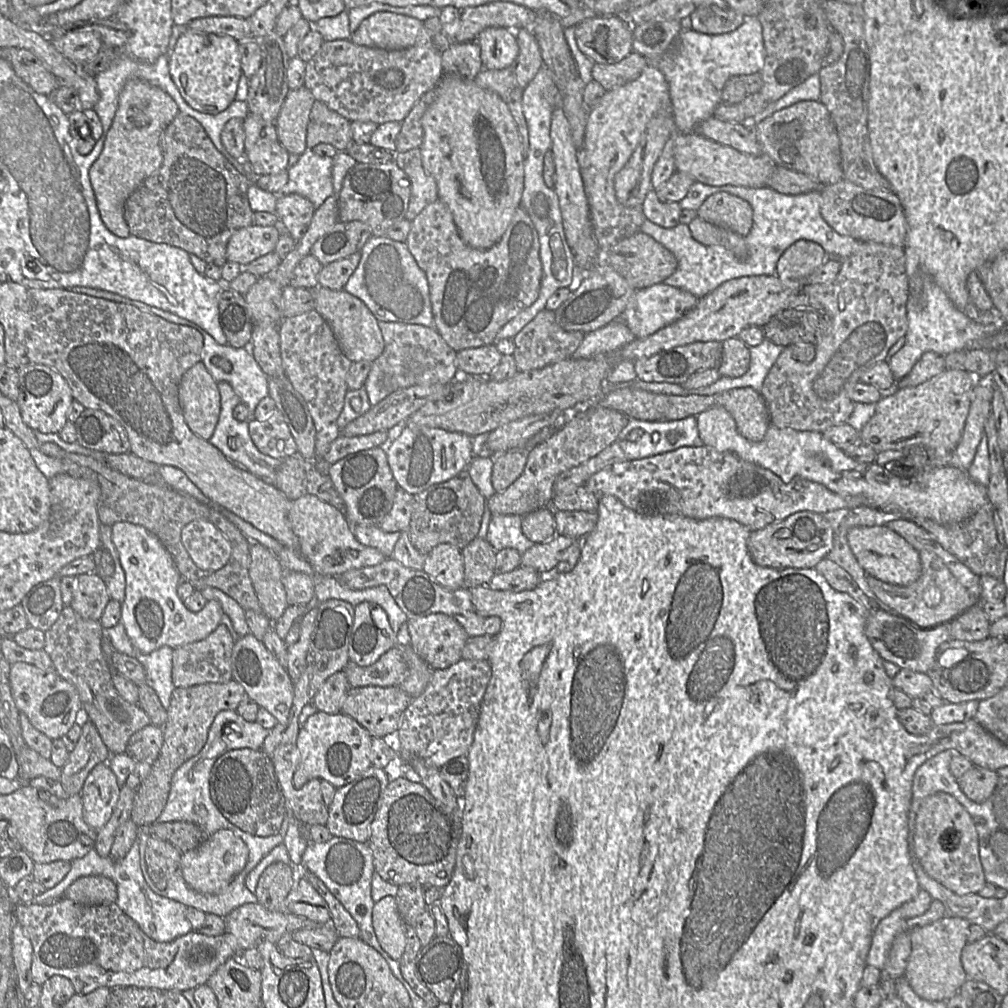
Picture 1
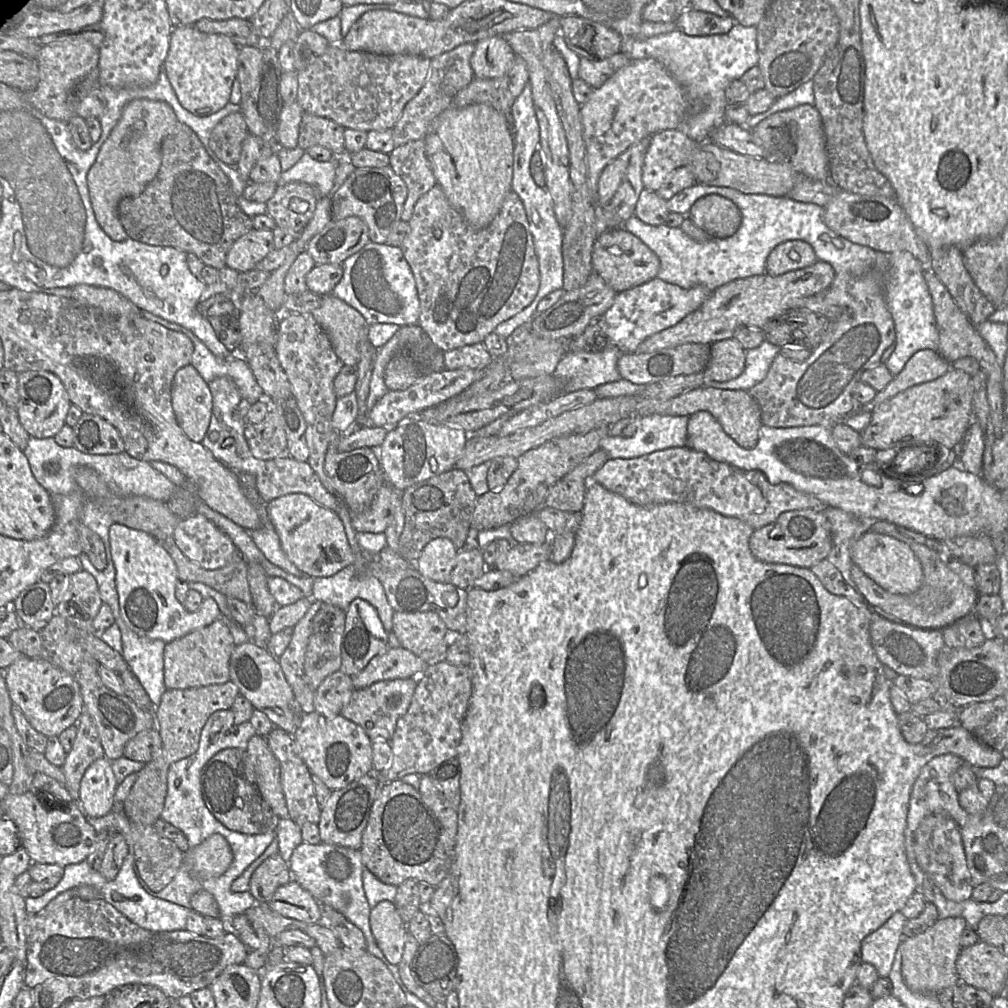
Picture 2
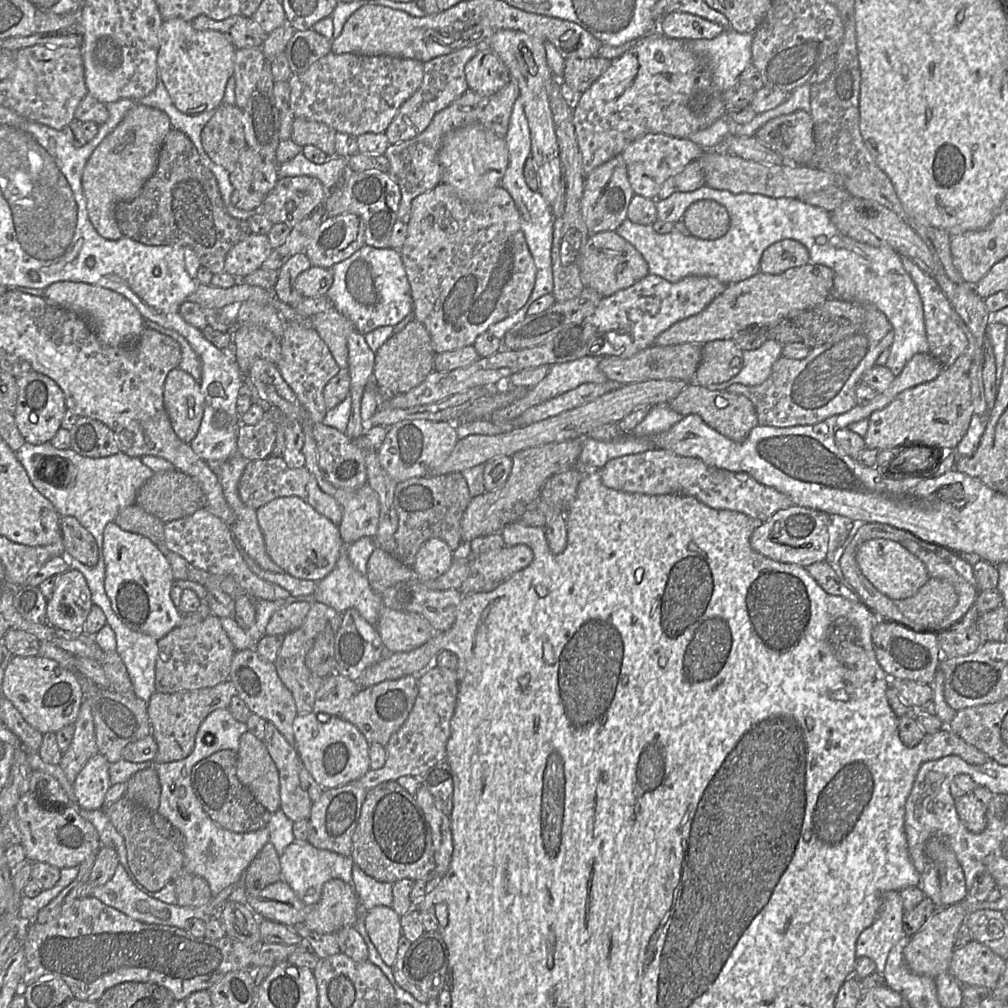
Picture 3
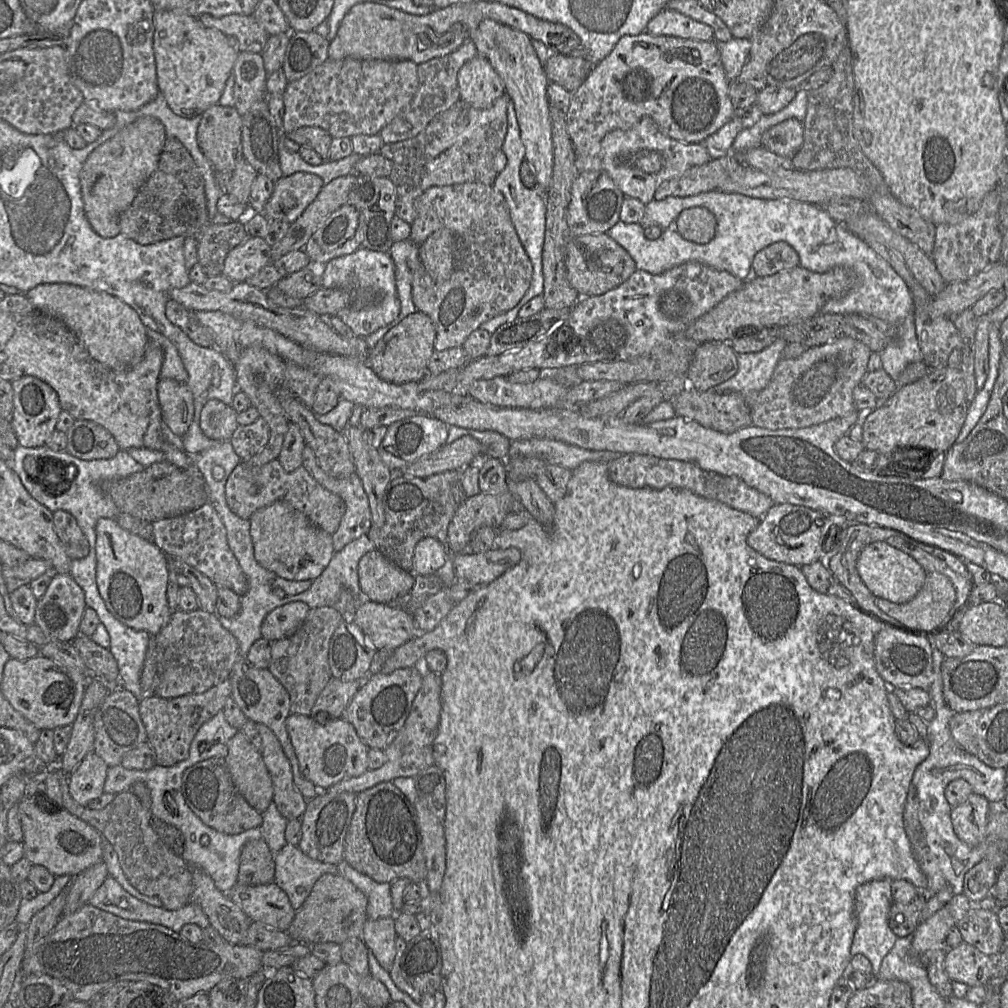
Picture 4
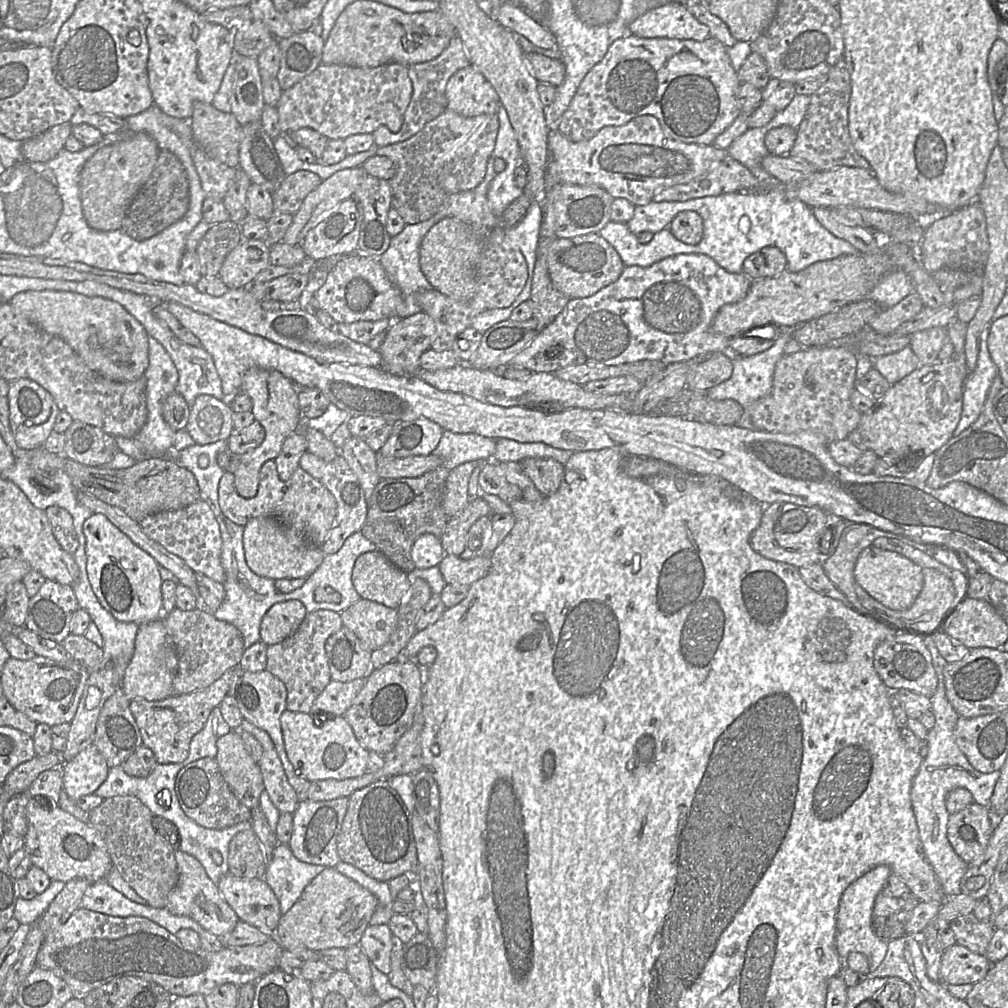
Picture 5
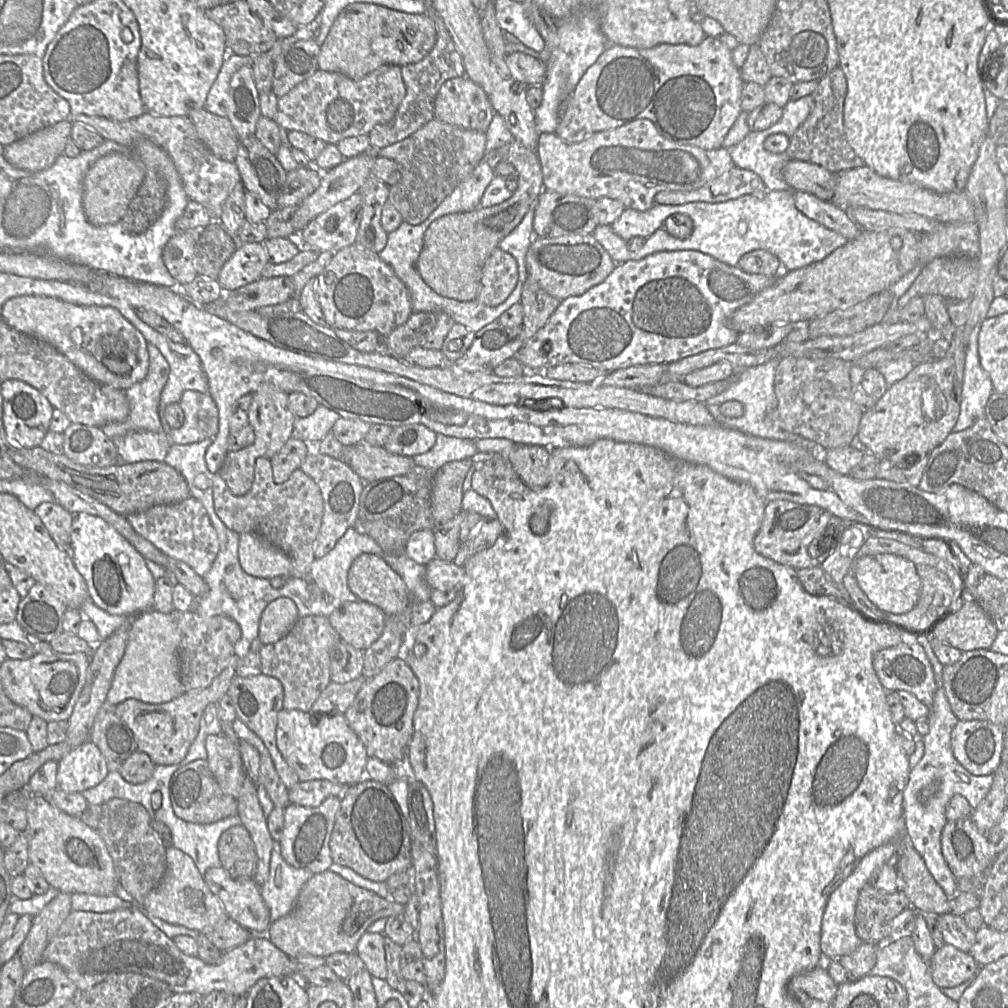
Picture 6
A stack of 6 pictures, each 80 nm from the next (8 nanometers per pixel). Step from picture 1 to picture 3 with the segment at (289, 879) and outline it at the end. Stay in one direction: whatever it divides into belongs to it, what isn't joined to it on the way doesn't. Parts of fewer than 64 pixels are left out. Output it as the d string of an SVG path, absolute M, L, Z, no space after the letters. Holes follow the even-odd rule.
M268 842L245 870L241 877L241 885L249 894L249 892L259 892L280 880L280 856L274 846Z

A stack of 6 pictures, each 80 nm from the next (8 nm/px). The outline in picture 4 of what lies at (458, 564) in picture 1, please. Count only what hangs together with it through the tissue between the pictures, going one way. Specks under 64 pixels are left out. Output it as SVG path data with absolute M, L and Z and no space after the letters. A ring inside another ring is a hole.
M433 537L421 539L415 546L413 572L415 575L432 575L452 559L447 548Z

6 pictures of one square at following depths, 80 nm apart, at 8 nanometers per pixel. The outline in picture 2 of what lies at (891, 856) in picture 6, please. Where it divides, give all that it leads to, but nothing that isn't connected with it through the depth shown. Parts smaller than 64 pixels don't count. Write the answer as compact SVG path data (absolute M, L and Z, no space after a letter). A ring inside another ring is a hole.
M898 910L861 942L862 962L872 964L879 977L888 977L890 973L895 953L904 939L906 920L902 911Z

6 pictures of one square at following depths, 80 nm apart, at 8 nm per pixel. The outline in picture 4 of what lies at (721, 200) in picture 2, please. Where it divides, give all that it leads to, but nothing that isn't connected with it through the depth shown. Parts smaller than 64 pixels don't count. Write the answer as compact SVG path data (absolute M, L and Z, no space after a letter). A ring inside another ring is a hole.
M691 207L679 214L673 228L689 242L706 244L714 238L717 222L713 213L707 208Z

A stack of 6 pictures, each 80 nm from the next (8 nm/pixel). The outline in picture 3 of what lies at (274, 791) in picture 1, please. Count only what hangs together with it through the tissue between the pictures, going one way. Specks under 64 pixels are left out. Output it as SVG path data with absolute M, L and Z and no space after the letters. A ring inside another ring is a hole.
M220 750L199 761L191 773L195 796L205 813L222 828L235 833L253 832L267 827L271 814L256 801L236 774L237 752Z

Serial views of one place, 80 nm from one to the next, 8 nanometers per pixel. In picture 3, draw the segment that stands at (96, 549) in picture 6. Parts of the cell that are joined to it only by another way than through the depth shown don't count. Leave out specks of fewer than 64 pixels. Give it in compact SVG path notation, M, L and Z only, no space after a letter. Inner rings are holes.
M114 521L109 522L103 532L103 557L105 561L105 591L111 601L113 611L129 628L149 634L158 640L181 624L199 623L212 614L208 604L202 600L197 611L189 614L182 613L173 603L170 591L175 578L171 565L150 539L140 534L125 531Z

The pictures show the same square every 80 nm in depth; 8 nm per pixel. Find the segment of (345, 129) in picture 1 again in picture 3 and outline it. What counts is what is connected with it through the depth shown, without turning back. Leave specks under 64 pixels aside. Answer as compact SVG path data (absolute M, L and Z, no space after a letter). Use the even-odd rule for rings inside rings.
M295 118L290 140L301 147L313 145L321 149L329 157L334 157L336 156L336 133L337 132L332 127L322 122Z

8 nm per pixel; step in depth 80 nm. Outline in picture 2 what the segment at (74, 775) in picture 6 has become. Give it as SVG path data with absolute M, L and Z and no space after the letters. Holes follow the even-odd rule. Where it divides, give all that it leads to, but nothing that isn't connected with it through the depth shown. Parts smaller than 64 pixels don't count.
M106 757L95 760L85 771L77 802L85 815L102 817L115 807L115 791L118 782Z

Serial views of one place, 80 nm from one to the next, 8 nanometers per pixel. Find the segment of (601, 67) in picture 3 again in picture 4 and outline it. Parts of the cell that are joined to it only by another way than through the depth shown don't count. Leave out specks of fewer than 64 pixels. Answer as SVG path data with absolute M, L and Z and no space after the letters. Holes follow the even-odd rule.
M561 54L551 55L543 64L549 81L569 92L575 92L583 84L594 66L586 58Z

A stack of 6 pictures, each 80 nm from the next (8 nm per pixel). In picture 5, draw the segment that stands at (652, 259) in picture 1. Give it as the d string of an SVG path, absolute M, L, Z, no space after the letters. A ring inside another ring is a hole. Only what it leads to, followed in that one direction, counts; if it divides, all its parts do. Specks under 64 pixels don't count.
M599 233L554 239L547 253L554 287L568 299L586 298L615 282L626 267L617 251Z

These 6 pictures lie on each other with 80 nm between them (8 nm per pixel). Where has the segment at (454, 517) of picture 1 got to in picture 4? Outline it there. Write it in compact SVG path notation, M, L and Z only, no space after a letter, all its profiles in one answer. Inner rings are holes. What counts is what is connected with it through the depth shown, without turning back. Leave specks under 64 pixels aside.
M447 470L427 478L404 477L394 474L383 495L385 523L382 527L372 525L366 534L374 543L376 549L403 570L413 572L414 550L421 539L433 537L446 547L448 525L460 504L466 498L460 486L460 472L461 470Z

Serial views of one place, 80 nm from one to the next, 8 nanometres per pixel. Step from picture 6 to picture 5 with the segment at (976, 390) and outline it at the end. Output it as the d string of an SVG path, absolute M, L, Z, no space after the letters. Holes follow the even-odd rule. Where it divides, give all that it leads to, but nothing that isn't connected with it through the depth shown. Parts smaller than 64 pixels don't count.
M989 325L984 328L980 335L977 365L965 378L962 414L953 436L961 434L978 419L989 389L994 378L998 375L997 366L991 359L987 347L988 332Z

